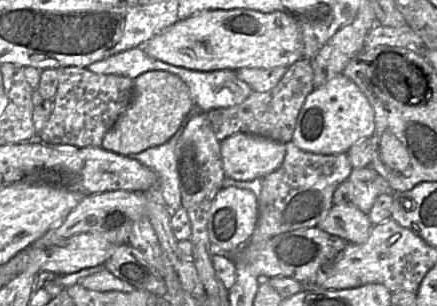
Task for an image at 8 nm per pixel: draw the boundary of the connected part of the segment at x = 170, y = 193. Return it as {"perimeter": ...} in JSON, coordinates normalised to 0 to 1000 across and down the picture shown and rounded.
{"perimeter":[[[444,337],[444,346],[421,386],[405,431],[380,467],[341,484],[307,510],[291,510],[307,513],[307,520],[359,569],[359,611],[373,641],[378,667],[394,693],[416,680],[410,569],[400,507],[403,471],[423,412],[458,366],[462,366],[460,356]]]}

